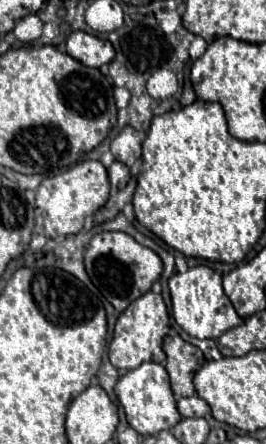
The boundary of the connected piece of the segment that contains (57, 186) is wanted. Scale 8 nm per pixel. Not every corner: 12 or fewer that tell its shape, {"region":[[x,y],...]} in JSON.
{"region":[[97,160],[45,178],[37,208],[59,236],[77,234],[109,198]]}

